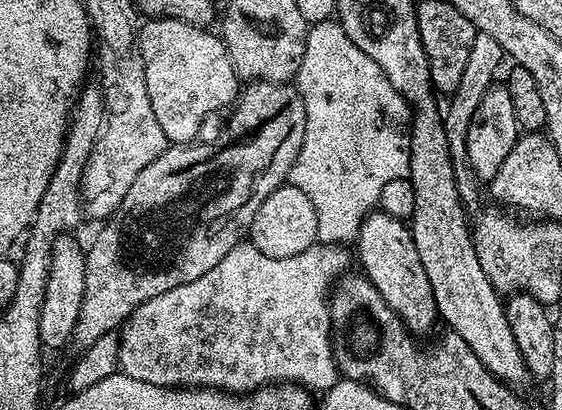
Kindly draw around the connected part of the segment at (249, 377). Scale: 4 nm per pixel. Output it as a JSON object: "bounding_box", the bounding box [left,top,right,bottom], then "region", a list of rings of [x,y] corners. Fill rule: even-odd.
{"bounding_box":[119,240,350,394],"region":[[[241,240],[237,246],[230,248],[230,252],[226,252],[226,256],[222,256],[222,260],[218,260],[218,264],[214,264],[214,268],[210,268],[208,272],[202,272],[202,276],[198,276],[196,280],[190,280],[188,284],[178,284],[178,288],[170,288],[170,292],[162,292],[162,296],[154,296],[150,300],[146,300],[137,310],[133,312],[128,318],[128,321],[123,323],[122,329],[119,331],[120,336],[120,365],[119,369],[134,380],[146,380],[146,384],[158,384],[159,386],[170,386],[173,388],[211,388],[214,390],[227,390],[233,394],[246,394],[253,388],[259,387],[261,384],[279,384],[281,382],[291,382],[295,385],[307,388],[309,391],[326,392],[338,380],[338,371],[336,369],[336,362],[332,359],[332,323],[328,320],[328,301],[330,298],[330,291],[334,283],[349,269],[348,254],[350,258],[350,250],[347,245],[337,244],[334,242],[325,242],[323,244],[315,244],[305,251],[298,252],[294,256],[283,256],[275,259],[273,256],[263,255],[258,248],[252,246],[248,240]]]}

